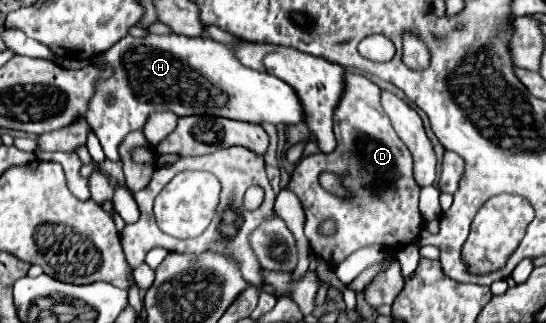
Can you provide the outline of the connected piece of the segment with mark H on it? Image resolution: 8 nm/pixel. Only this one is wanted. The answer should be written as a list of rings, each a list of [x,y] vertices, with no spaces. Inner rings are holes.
[[[151,34],[147,38],[133,38],[125,36],[115,44],[115,48],[107,50],[103,54],[103,60],[99,64],[113,64],[115,76],[111,80],[105,80],[103,84],[97,84],[95,90],[95,100],[91,102],[91,108],[85,116],[87,124],[99,138],[105,154],[109,160],[119,162],[119,144],[125,140],[125,136],[133,130],[143,130],[143,124],[147,122],[149,114],[161,112],[161,110],[171,110],[177,116],[223,116],[231,120],[241,120],[249,124],[285,124],[285,126],[295,126],[299,122],[305,122],[305,112],[303,104],[297,96],[297,92],[279,80],[277,76],[271,76],[267,72],[257,72],[247,66],[243,66],[235,52],[221,44],[215,42],[213,38],[189,38],[181,34]]]

